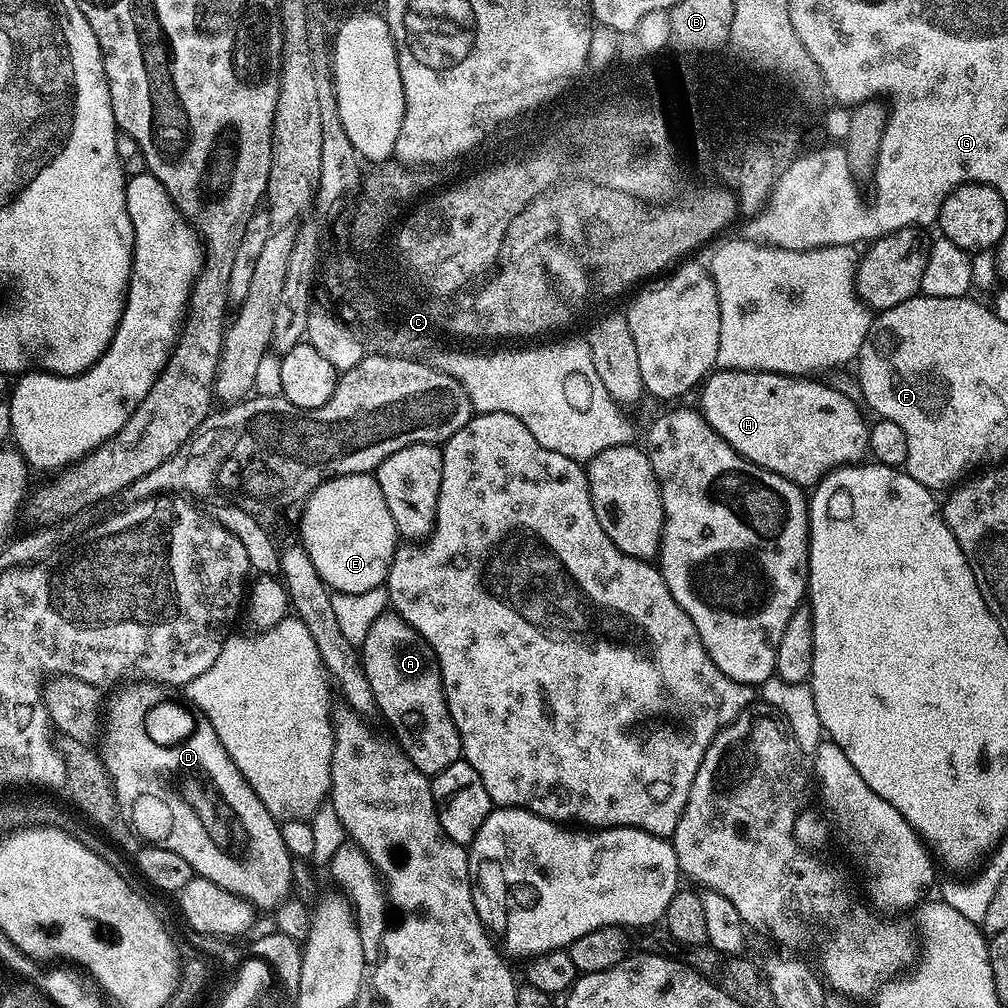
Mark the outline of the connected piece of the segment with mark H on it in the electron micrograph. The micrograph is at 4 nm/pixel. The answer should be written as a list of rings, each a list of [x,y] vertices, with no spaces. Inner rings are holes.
[[[716,370],[703,381],[699,392],[699,411],[730,447],[805,490],[836,468],[863,461],[869,455],[869,421],[864,421],[846,393],[819,384],[816,378]]]

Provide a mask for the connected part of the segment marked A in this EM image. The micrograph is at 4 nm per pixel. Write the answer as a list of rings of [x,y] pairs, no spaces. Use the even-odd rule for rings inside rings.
[[[384,612],[376,619],[374,626],[370,626],[370,634],[366,634],[362,645],[362,661],[379,715],[384,715],[385,722],[392,727],[391,735],[406,754],[406,758],[410,758],[410,762],[418,766],[418,770],[431,778],[446,770],[446,766],[461,759],[460,735],[458,726],[454,726],[454,718],[450,718],[450,710],[446,706],[440,664],[436,661],[435,650],[424,641],[422,634],[418,634],[418,630],[414,630],[395,612]]]

